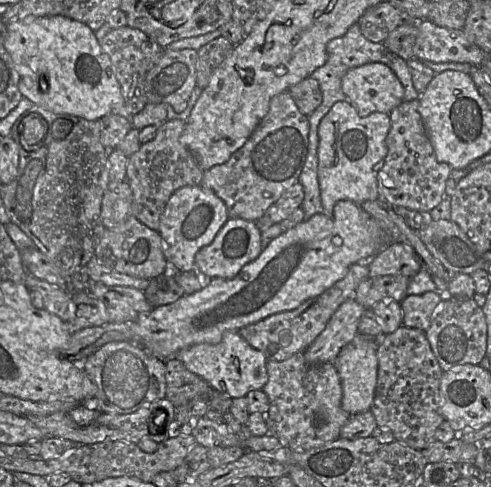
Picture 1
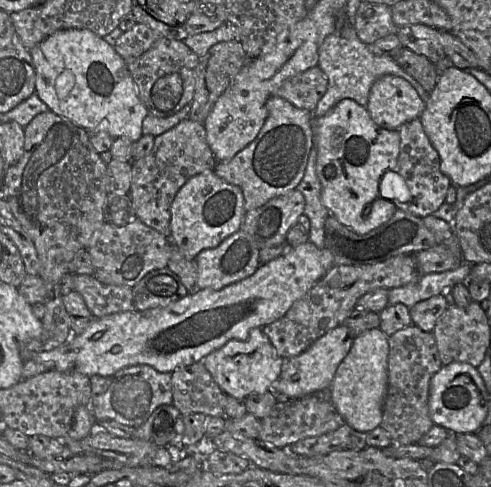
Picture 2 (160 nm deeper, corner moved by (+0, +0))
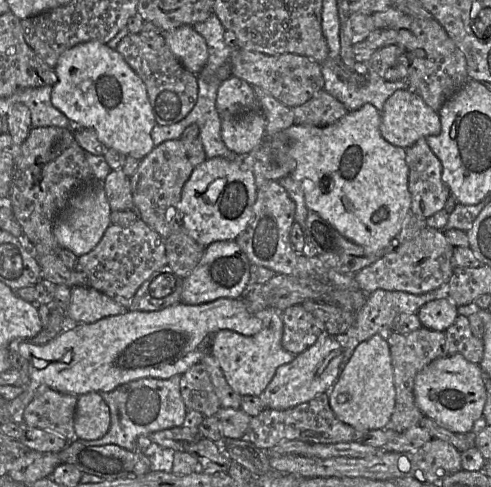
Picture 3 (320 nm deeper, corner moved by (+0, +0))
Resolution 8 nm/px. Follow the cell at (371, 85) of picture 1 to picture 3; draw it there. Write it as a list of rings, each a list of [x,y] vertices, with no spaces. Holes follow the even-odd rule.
[[[409,89],[396,90],[386,100],[380,113],[381,135],[389,143],[404,149],[420,138],[441,132],[438,112]]]

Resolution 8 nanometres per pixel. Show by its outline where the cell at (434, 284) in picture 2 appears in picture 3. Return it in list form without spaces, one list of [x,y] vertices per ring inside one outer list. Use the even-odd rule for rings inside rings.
[[[448,283],[438,289],[424,294],[413,294],[404,291],[387,291],[377,289],[373,293],[368,294],[366,302],[362,308],[355,313],[355,321],[353,325],[343,335],[337,335],[338,339],[342,338],[343,360],[341,370],[344,368],[348,360],[351,358],[355,348],[363,341],[369,339],[375,334],[385,334],[392,332],[391,327],[394,319],[402,313],[417,313],[425,303],[447,297]]]

